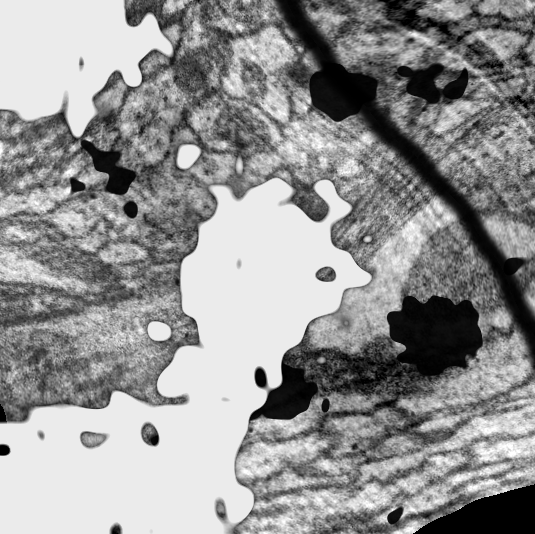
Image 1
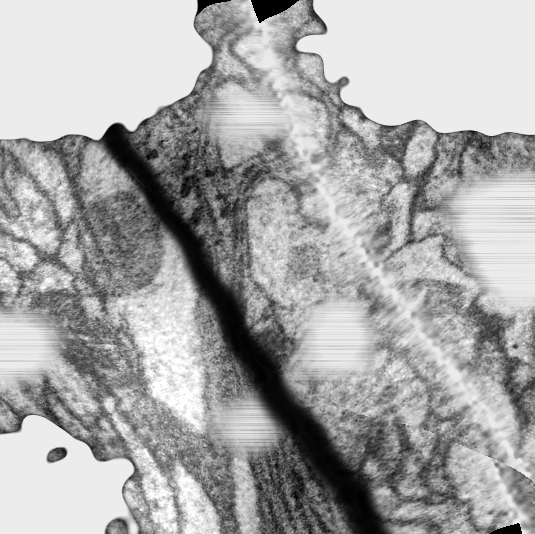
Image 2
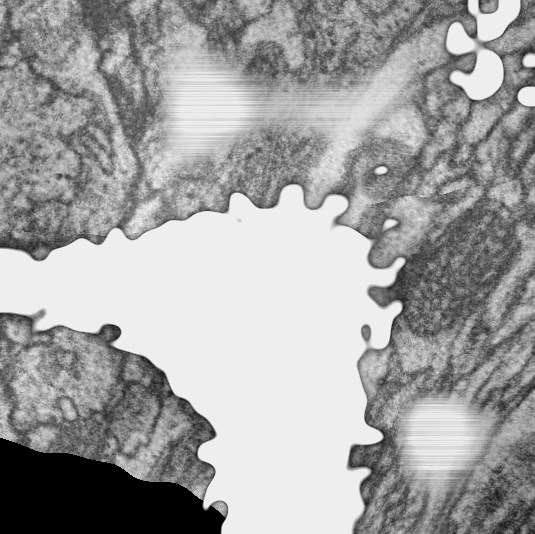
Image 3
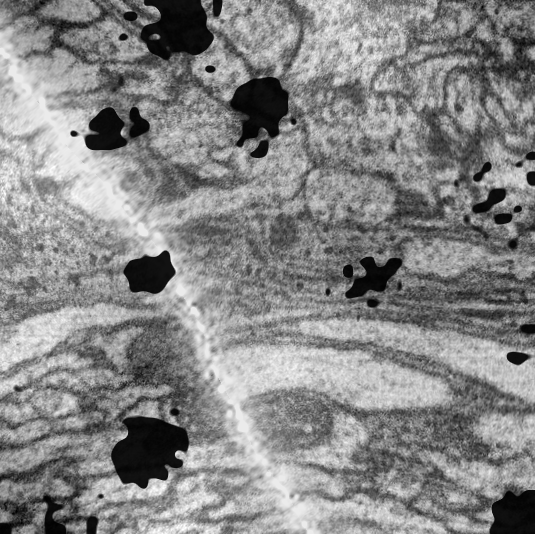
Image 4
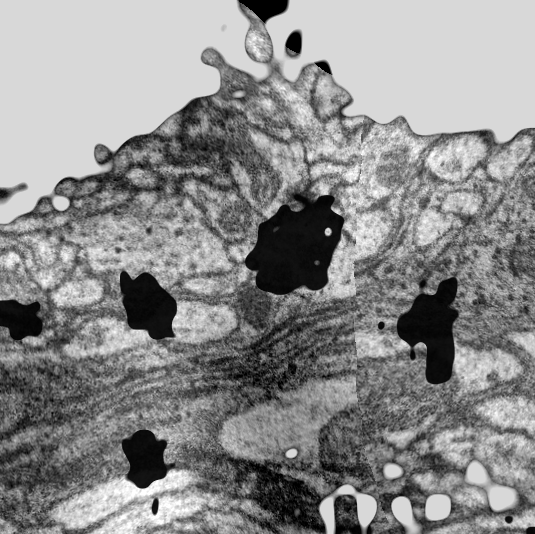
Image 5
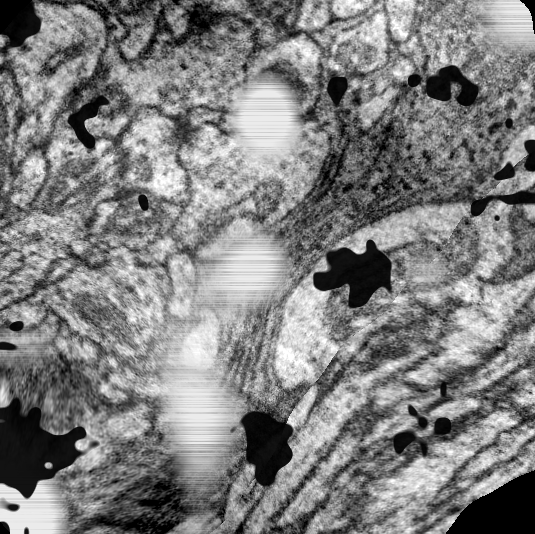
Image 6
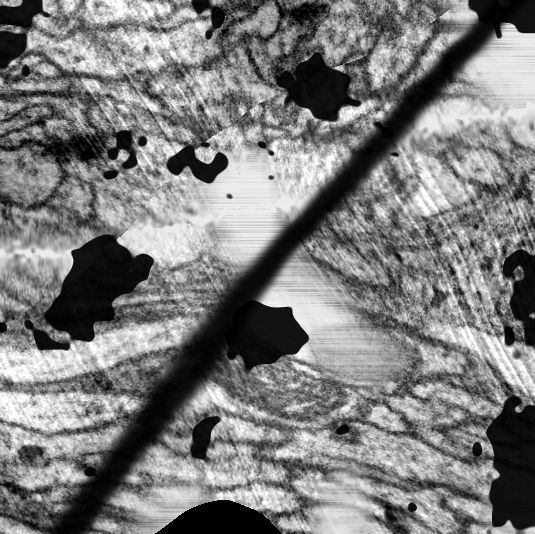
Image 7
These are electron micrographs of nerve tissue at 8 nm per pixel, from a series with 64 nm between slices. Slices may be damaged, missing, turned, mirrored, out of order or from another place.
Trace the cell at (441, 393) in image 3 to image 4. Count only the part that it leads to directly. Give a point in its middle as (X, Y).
(311, 479)

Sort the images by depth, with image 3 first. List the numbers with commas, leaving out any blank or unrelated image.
3, 4, 7, 2, 5, 1, 6

